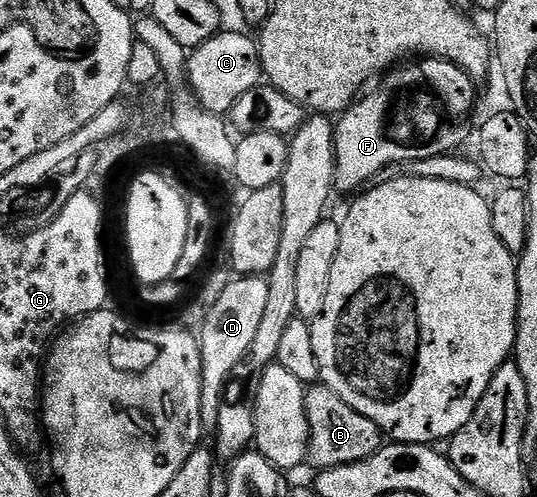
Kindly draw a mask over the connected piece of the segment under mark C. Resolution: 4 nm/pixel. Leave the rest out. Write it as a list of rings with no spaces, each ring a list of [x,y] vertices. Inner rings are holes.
[[[222,31],[207,39],[187,57],[187,82],[192,96],[196,97],[204,109],[218,115],[228,114],[247,95],[247,91],[262,84],[261,53],[257,41],[245,33]]]

